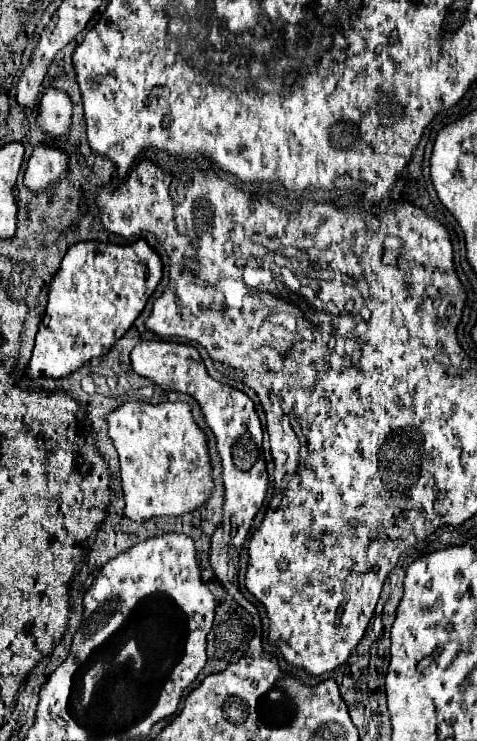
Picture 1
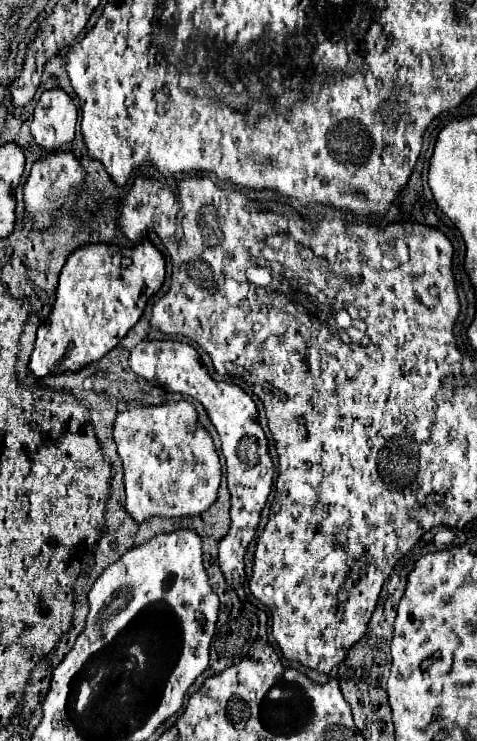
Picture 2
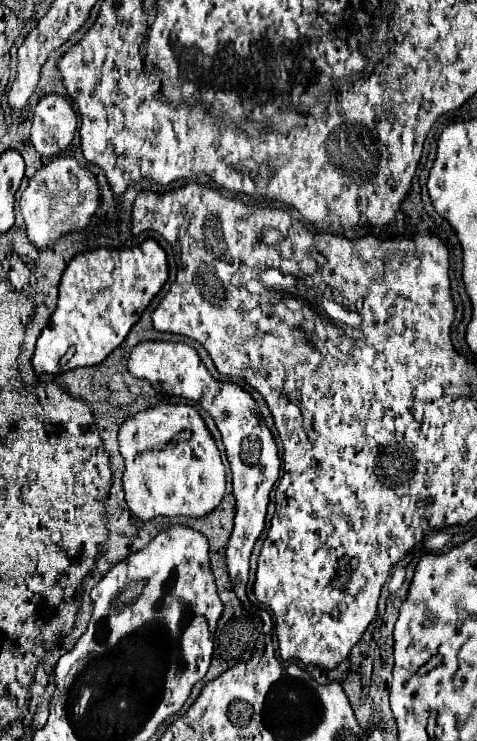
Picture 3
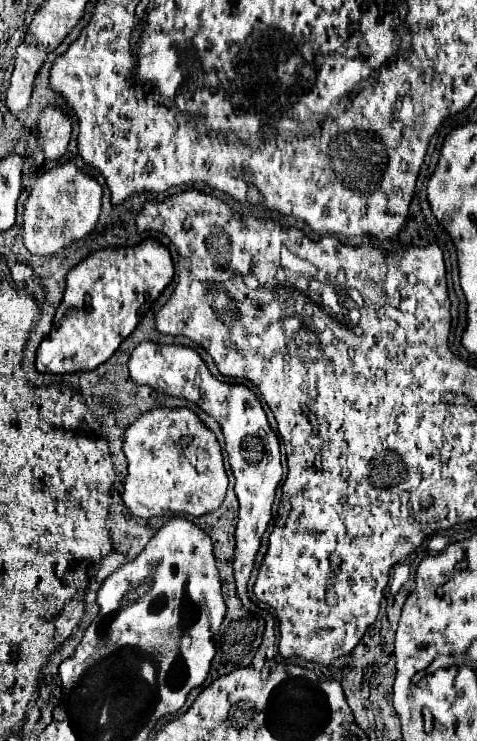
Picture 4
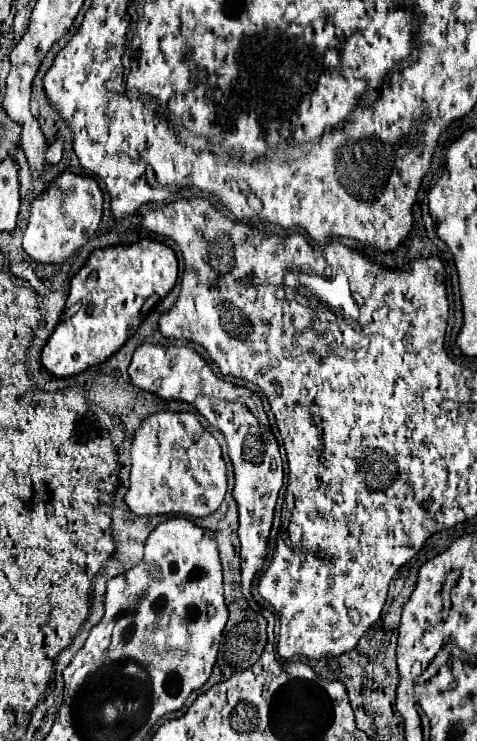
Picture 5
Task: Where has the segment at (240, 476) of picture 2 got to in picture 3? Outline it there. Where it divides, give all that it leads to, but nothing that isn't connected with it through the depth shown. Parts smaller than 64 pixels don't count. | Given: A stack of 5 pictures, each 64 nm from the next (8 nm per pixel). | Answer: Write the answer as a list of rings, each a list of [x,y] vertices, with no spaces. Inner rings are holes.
[[[140,342],[132,348],[128,358],[128,372],[134,378],[148,380],[154,388],[166,394],[180,394],[198,402],[216,422],[222,442],[226,448],[226,458],[230,460],[232,470],[232,494],[236,498],[236,516],[234,516],[234,530],[228,540],[228,558],[226,568],[230,580],[234,584],[234,591],[239,599],[246,600],[246,582],[248,582],[248,568],[250,568],[250,552],[264,530],[266,506],[270,502],[270,490],[278,480],[280,472],[280,458],[276,450],[276,442],[260,420],[256,412],[256,402],[248,392],[244,392],[238,384],[218,382],[210,376],[206,366],[202,364],[198,352],[182,342]]]

